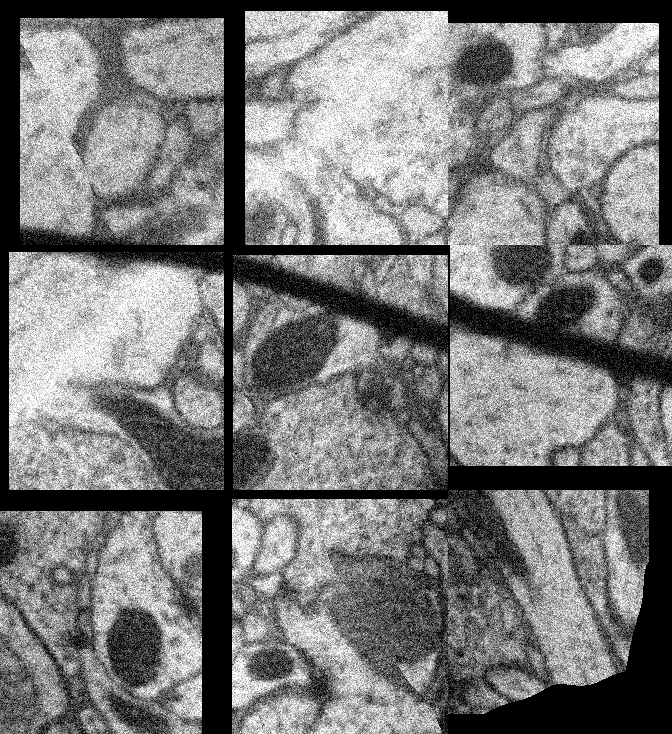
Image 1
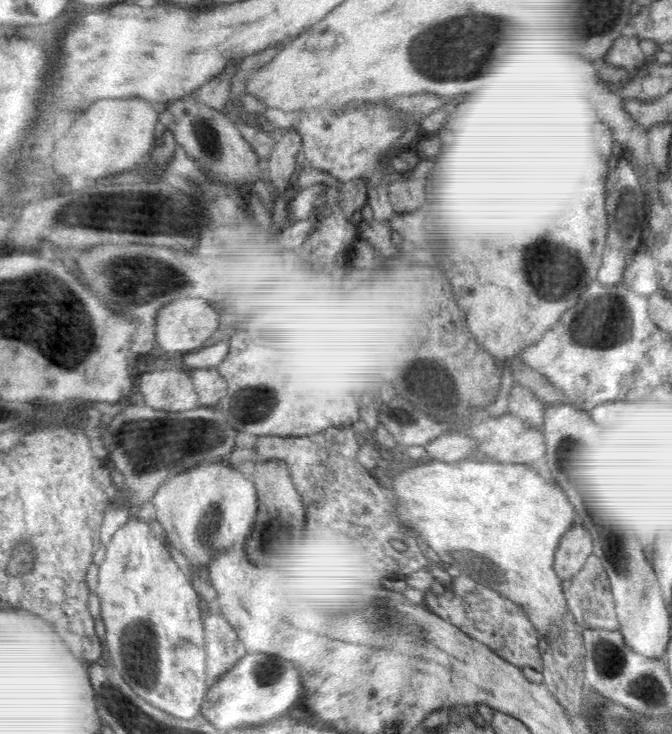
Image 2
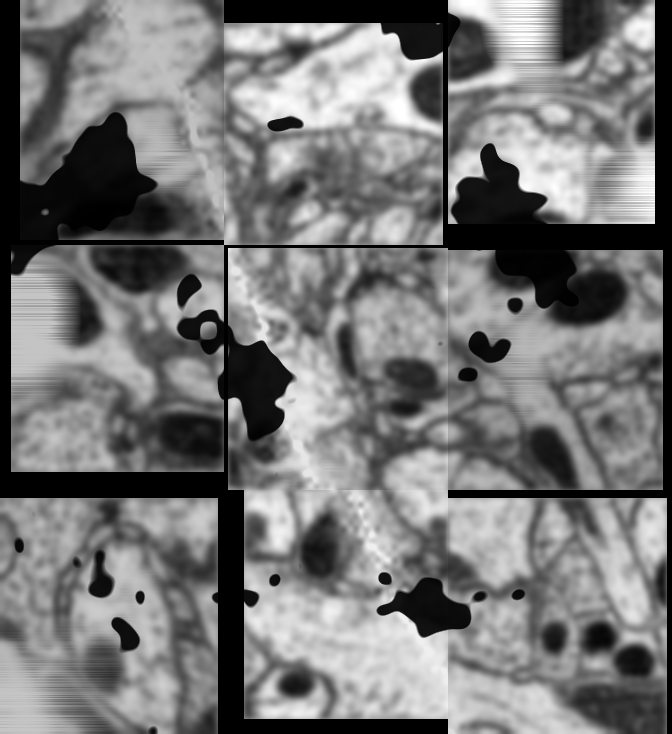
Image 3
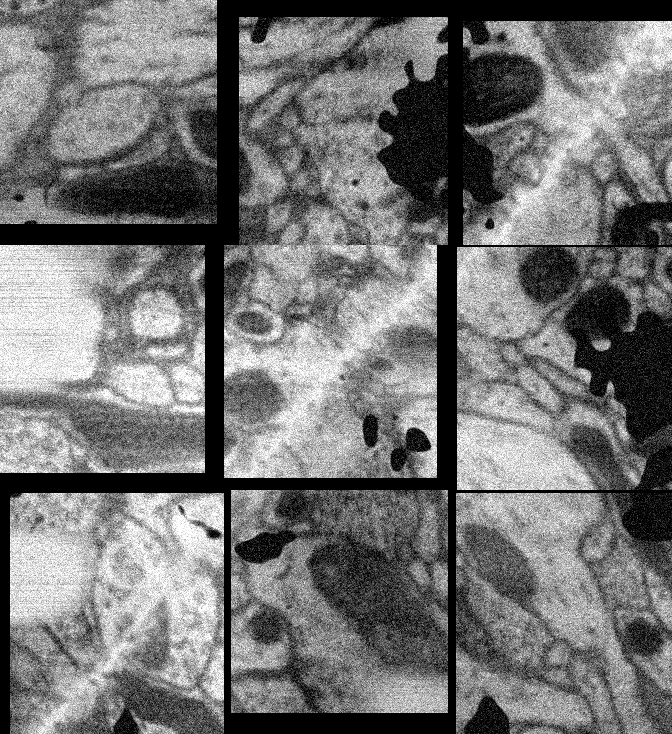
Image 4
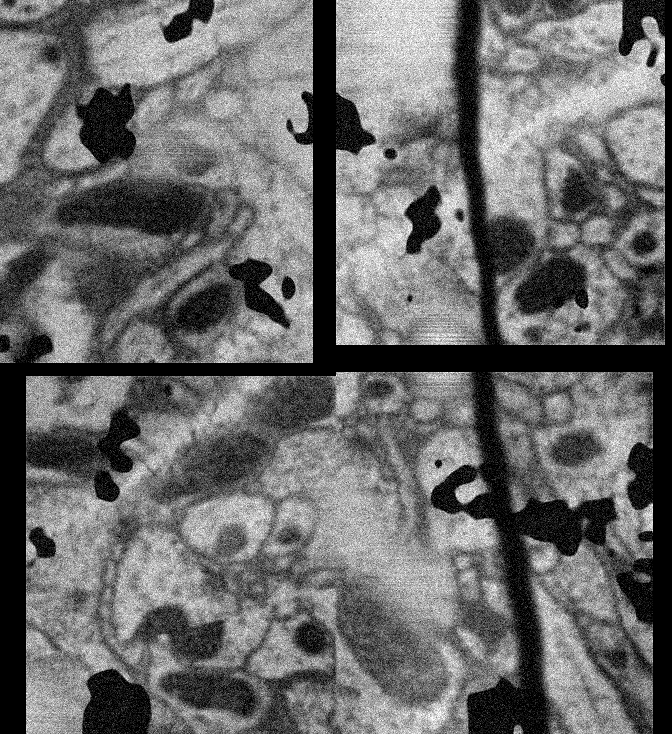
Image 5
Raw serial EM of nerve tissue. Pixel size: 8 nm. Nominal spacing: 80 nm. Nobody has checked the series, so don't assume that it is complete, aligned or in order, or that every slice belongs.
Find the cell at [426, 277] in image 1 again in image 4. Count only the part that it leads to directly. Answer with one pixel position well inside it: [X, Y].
[393, 257]

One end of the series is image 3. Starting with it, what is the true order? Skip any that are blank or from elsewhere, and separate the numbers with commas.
3, 2, 4, 5, 1

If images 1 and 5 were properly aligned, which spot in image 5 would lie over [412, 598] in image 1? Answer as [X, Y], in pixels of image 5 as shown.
[415, 642]

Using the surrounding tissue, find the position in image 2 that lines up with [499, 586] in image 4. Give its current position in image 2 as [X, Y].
[486, 587]

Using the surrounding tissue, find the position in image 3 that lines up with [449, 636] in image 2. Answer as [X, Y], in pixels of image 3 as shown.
[445, 637]

